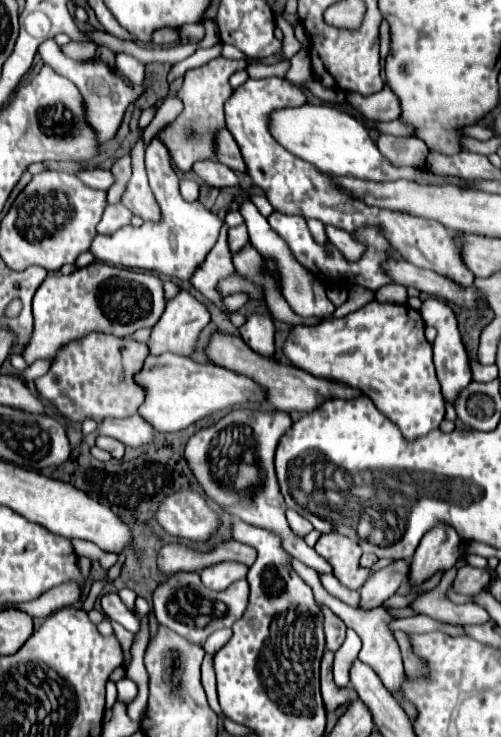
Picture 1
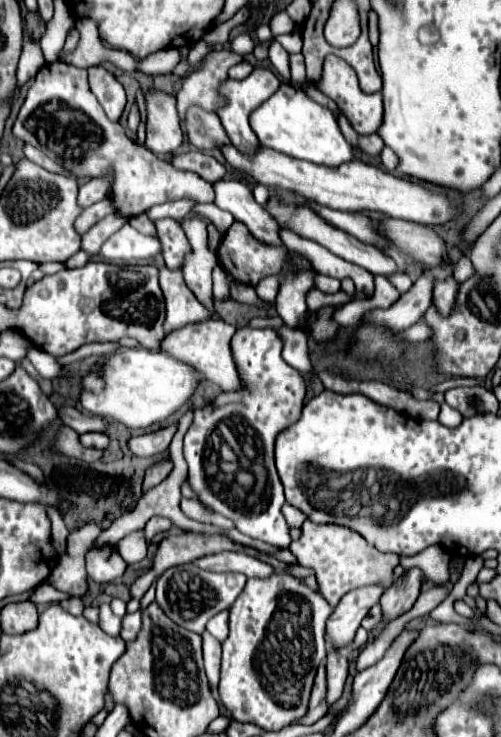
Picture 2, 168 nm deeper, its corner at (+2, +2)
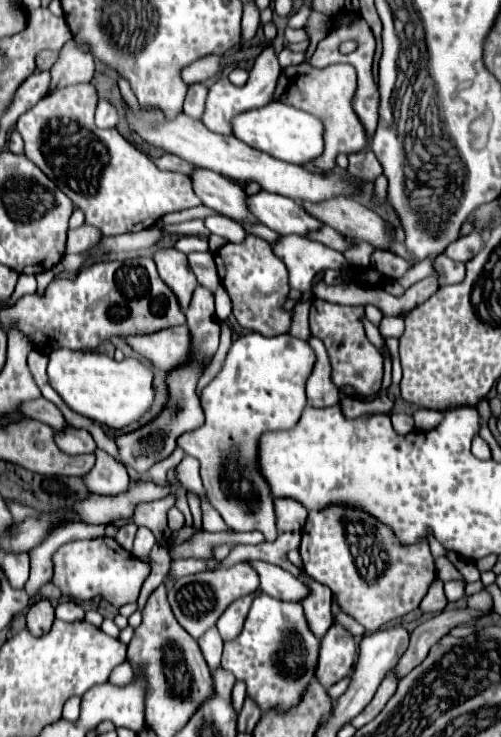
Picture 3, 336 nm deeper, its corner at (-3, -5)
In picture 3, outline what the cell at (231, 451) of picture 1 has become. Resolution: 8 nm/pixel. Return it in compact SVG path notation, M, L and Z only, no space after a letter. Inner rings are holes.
M247 333L233 341L227 359L217 373L217 377L201 391L201 405L205 411L205 423L179 437L179 447L187 455L193 455L201 463L201 479L209 503L219 511L223 521L233 531L261 531L267 541L275 541L275 509L269 485L263 481L257 465L257 439L265 431L273 429L291 429L299 421L301 411L305 409L305 383L315 365L315 351L309 343L293 335L265 337L259 333Z

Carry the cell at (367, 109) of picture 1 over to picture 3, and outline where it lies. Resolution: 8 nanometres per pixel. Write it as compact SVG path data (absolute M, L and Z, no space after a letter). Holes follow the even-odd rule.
M301 63L297 67L289 67L289 73L287 73L287 69L283 69L277 79L273 101L281 101L291 107L303 109L303 111L315 115L323 123L323 129L325 129L323 131L323 153L319 157L315 157L315 161L311 161L313 169L317 169L321 173L329 173L335 169L335 157L339 153L345 153L345 155L359 153L367 145L365 129L361 127L359 117L355 117L355 111L351 109L355 85L357 85L355 69L351 69L351 65L341 65L341 63L325 67L325 69L313 69L309 63ZM281 77L289 79L283 93L279 93Z

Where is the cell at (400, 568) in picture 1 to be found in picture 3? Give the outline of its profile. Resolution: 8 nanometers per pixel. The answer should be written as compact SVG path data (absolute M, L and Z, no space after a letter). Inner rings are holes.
M331 625L319 647L319 661L315 669L315 681L325 689L341 681L351 673L355 665L353 635L339 625Z

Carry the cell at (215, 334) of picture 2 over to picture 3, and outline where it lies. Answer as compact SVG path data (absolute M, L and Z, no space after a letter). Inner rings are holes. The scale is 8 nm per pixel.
M185 325L167 327L149 335L123 335L121 339L161 371L181 365L189 355L191 341Z

